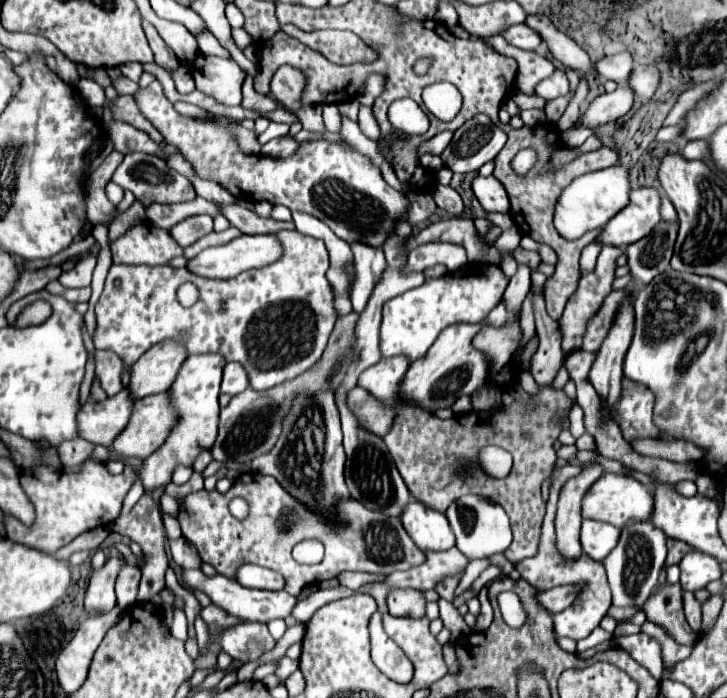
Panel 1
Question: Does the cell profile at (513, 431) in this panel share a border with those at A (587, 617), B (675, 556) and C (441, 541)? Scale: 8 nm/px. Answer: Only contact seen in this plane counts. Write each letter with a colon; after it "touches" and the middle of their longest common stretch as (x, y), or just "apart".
A: touches (539, 537)
B: apart
C: touches (429, 506)

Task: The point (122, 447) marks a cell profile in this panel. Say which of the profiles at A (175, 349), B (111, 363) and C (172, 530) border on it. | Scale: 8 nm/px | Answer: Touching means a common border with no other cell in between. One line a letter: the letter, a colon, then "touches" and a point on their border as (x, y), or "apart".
A: touches (150, 394)
B: apart
C: apart

